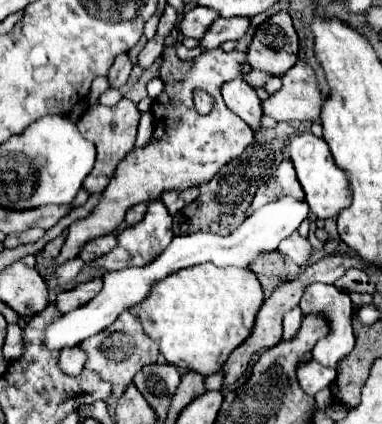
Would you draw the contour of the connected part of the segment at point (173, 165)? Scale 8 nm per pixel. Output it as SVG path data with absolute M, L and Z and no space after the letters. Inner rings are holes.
M173 46L165 48L163 56L165 60L159 76L165 82L165 90L153 100L151 106L151 112L155 116L155 132L151 142L145 148L135 148L129 152L129 156L117 166L115 176L105 188L103 198L95 206L95 210L87 218L77 220L69 226L67 240L57 260L59 264L63 264L69 258L75 258L79 254L79 248L87 240L93 240L93 236L105 236L115 228L119 228L119 224L125 218L125 212L131 206L139 202L149 202L151 198L161 196L161 192L165 190L179 190L179 188L185 190L189 186L199 186L203 182L209 182L229 160L237 158L239 152L243 152L251 144L253 140L251 128L225 106L219 88L223 82L235 76L241 76L255 89L263 88L265 82L271 78L271 74L251 70L249 76L243 76L241 64L245 62L245 54L235 50L223 52L221 48L215 48L199 54L189 64L181 62L175 56ZM199 86L207 86L205 90L215 100L211 112L205 116L201 116L193 104L193 92Z

